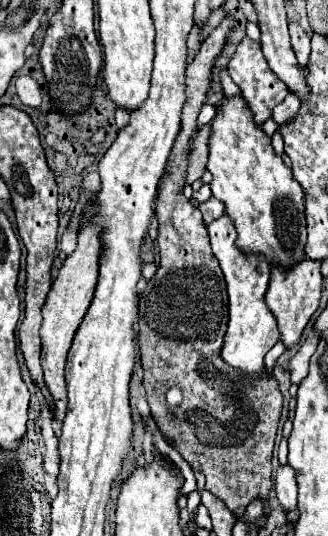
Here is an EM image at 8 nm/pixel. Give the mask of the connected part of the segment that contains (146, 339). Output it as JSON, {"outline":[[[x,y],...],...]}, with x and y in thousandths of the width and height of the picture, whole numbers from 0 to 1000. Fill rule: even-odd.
{"outline":[[[683,30],[677,41],[646,56],[646,63],[616,78],[610,97],[598,108],[567,123],[567,194],[555,201],[555,228],[549,246],[530,261],[518,299],[506,306],[506,321],[482,343],[482,369],[476,369],[476,407],[482,407],[482,463],[488,463],[488,493],[482,507],[451,522],[433,560],[427,560],[427,672],[439,687],[439,724],[445,746],[463,769],[463,780],[488,802],[488,810],[530,832],[555,854],[628,888],[628,914],[652,925],[683,933],[683,940],[720,959],[738,963],[744,948],[762,933],[799,929],[811,933],[817,914],[829,907],[829,840],[841,799],[854,787],[860,765],[860,735],[848,716],[829,701],[762,705],[744,713],[732,694],[701,687],[671,668],[671,649],[689,623],[695,604],[695,552],[689,552],[689,526],[671,504],[671,493],[640,463],[640,444],[628,433],[628,418],[616,410],[610,392],[555,362],[567,340],[567,276],[579,276],[579,261],[591,261],[604,239],[604,205],[628,187],[628,175],[646,157],[646,131],[652,116],[683,93],[695,78],[695,63],[713,56],[713,30]],[[543,720],[555,728],[555,750],[543,757],[518,757],[506,750],[506,731]]]}

